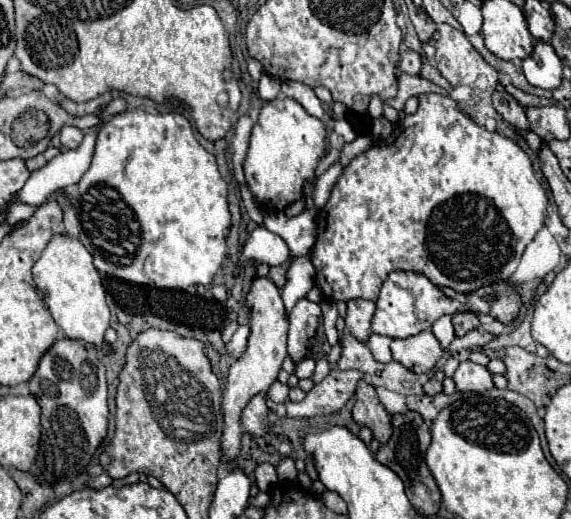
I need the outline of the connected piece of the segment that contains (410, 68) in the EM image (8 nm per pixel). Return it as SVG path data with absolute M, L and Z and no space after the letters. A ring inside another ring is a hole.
M415 51L403 53L401 59L399 59L397 69L399 69L401 73L407 73L407 75L419 75L419 69L421 69L421 55L415 53Z

